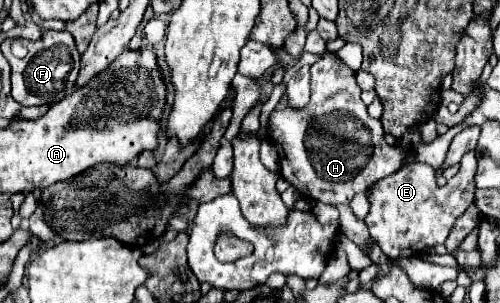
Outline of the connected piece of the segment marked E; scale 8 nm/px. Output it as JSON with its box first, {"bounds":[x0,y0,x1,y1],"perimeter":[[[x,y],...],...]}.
{"bounds":[364,151,476,261],"perimeter":[[[468,151],[460,161],[460,171],[440,187],[429,165],[416,163],[384,177],[370,193],[370,213],[364,219],[372,241],[390,261],[412,257],[446,241],[454,221],[474,203],[476,153]]]}

